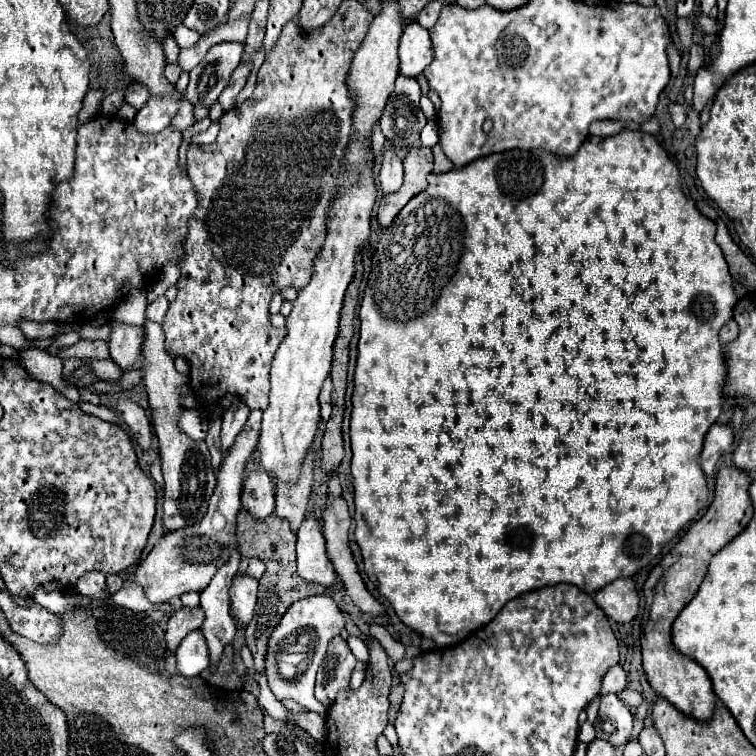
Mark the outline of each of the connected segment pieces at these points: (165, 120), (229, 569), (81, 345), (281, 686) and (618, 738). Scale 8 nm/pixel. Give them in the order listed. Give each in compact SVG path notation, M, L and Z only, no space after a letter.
M177 93L173 97L151 97L147 105L137 113L133 121L135 129L143 135L157 135L169 127L171 117L177 113L177 97L181 95Z
M237 543L229 545L229 561L225 567L221 567L215 577L211 579L209 587L201 593L201 609L205 613L205 621L201 625L201 631L207 639L209 653L211 653L211 665L219 661L223 647L229 645L235 637L235 619L229 613L229 597L227 591L231 587L231 579L235 577L241 563L241 553L237 549Z
M79 341L77 345L59 351L59 357L77 357L77 359L107 359L109 357L109 345L107 341Z
M313 595L293 603L287 613L281 617L279 625L273 629L265 655L265 675L269 681L271 693L279 699L291 699L309 711L317 711L321 715L327 709L315 701L313 687L317 669L325 657L327 643L331 637L339 635L345 629L345 619L329 595Z
M605 695L601 697L599 715L593 727L597 731L597 739L605 739L615 747L625 745L631 737L633 715L617 695Z

